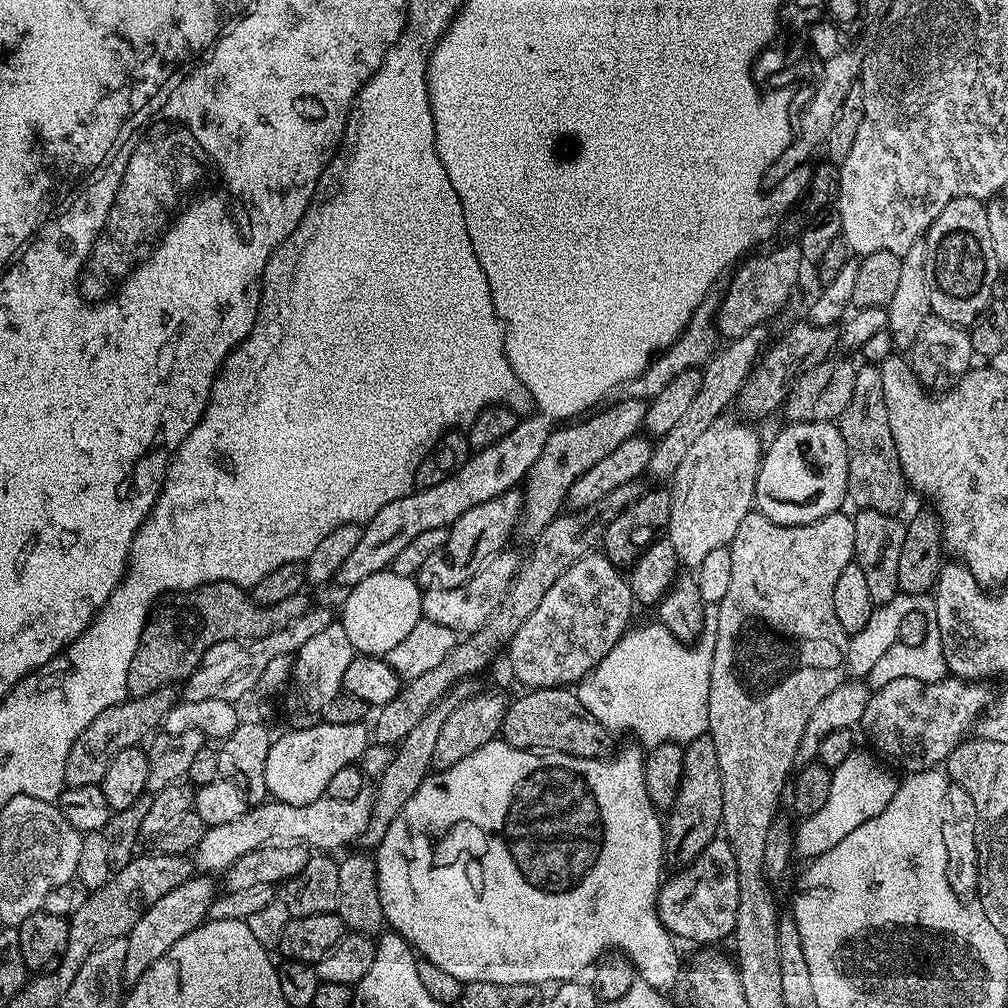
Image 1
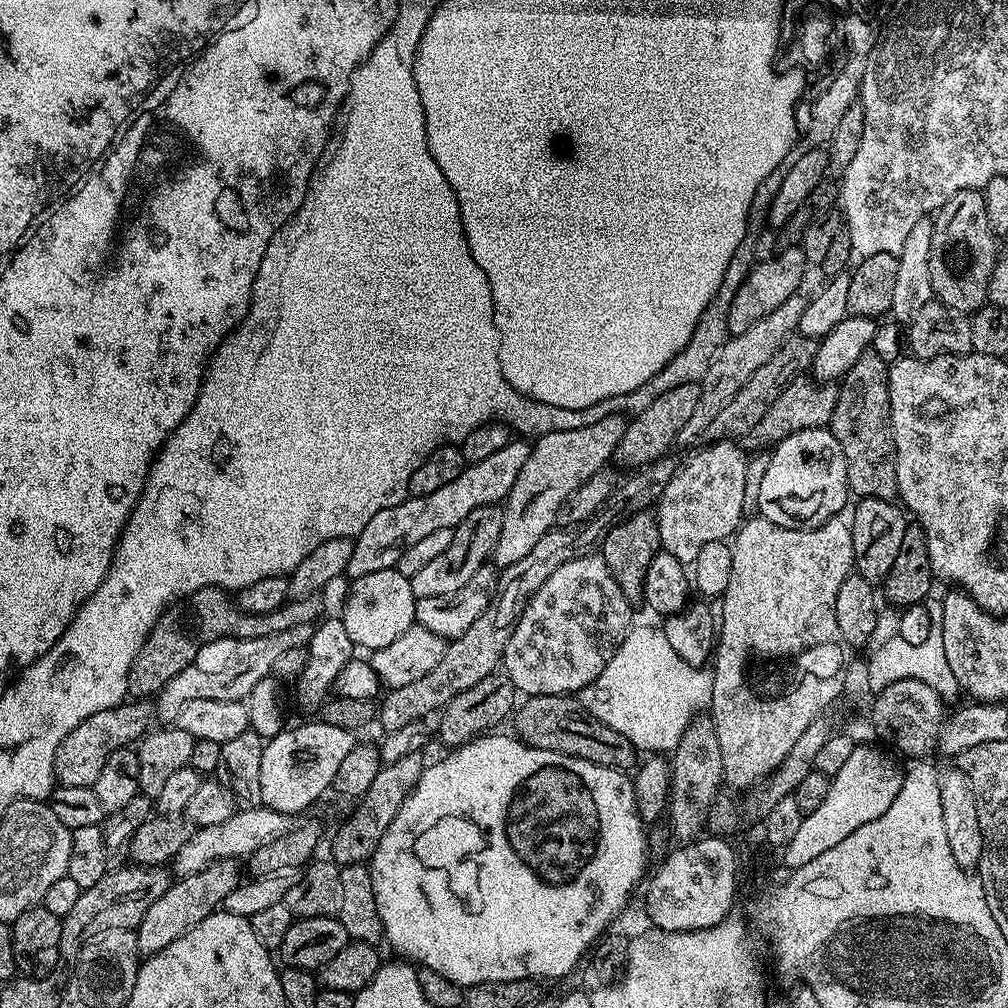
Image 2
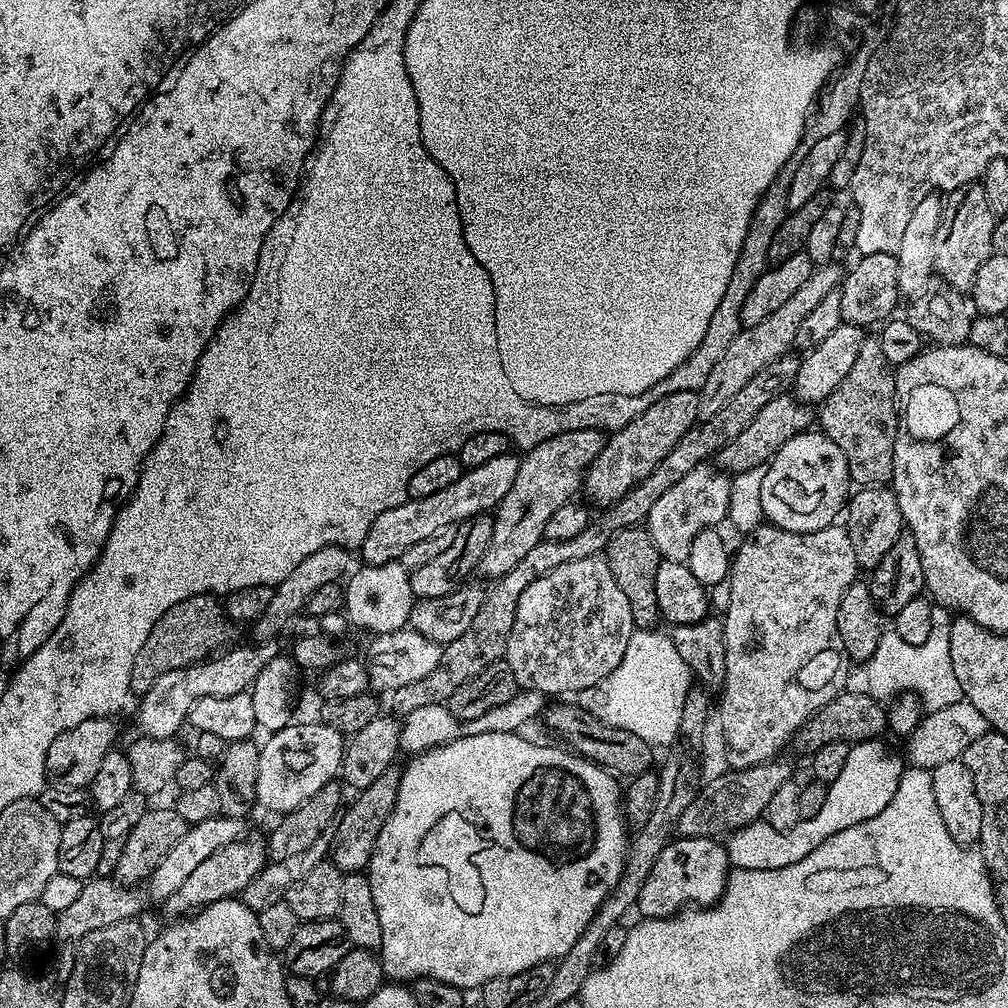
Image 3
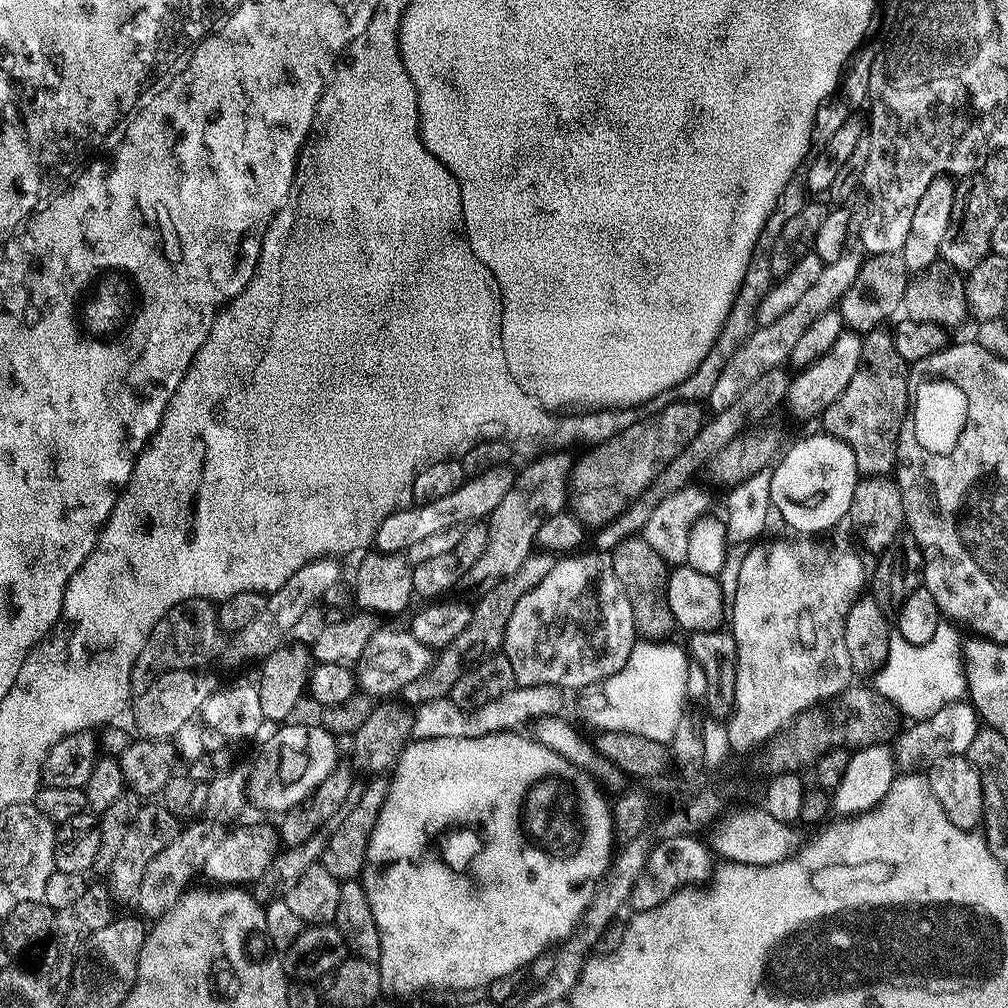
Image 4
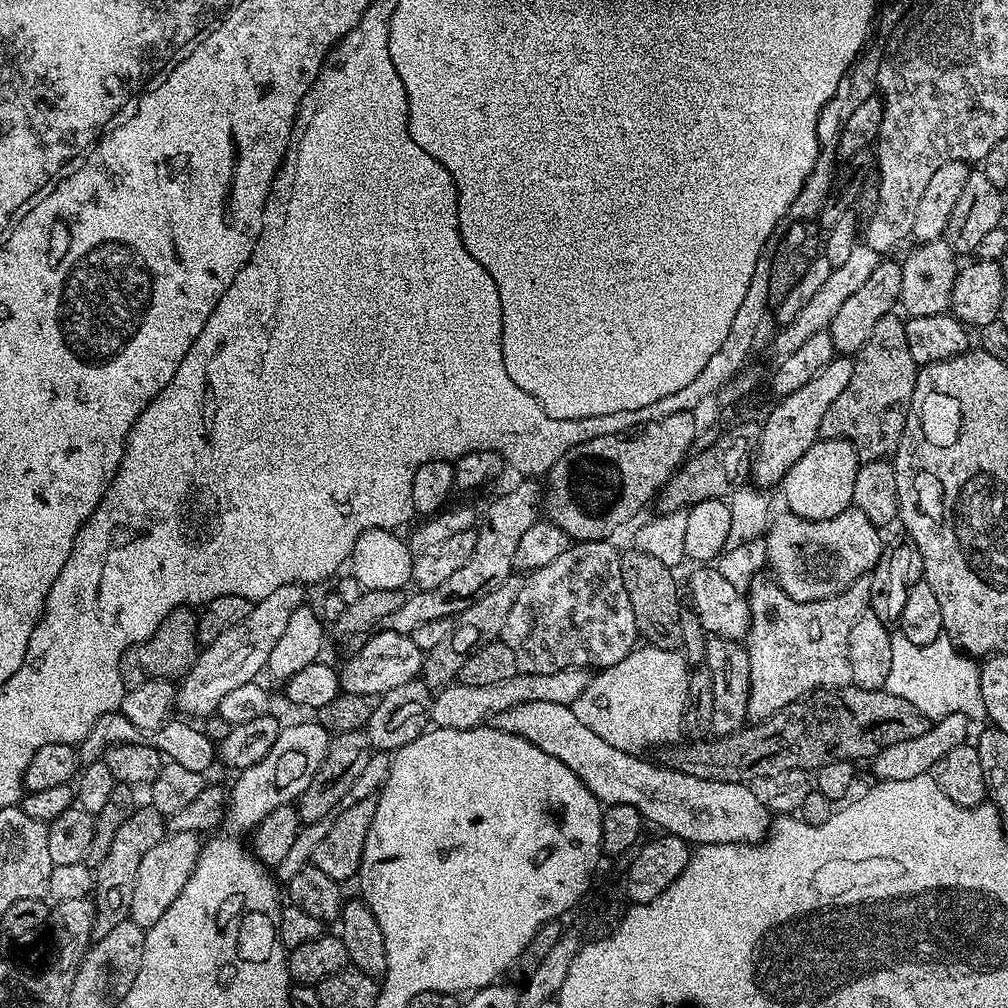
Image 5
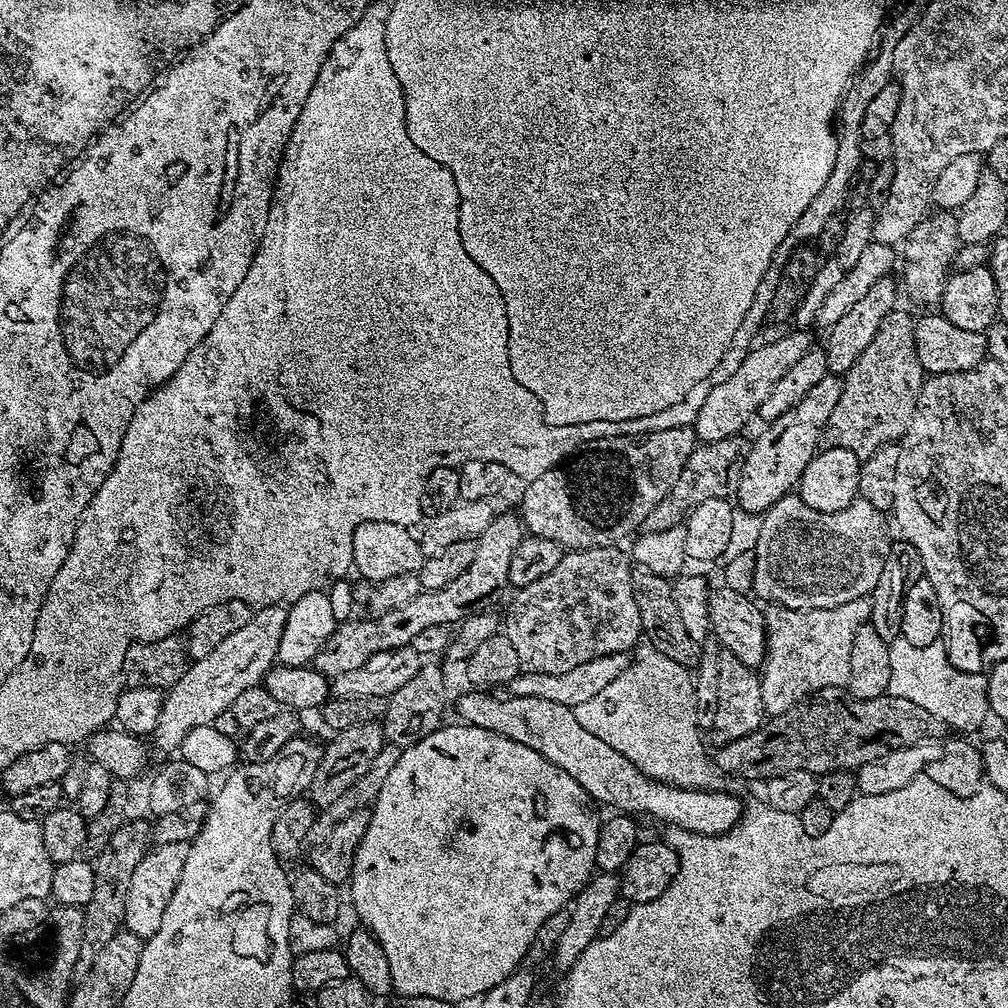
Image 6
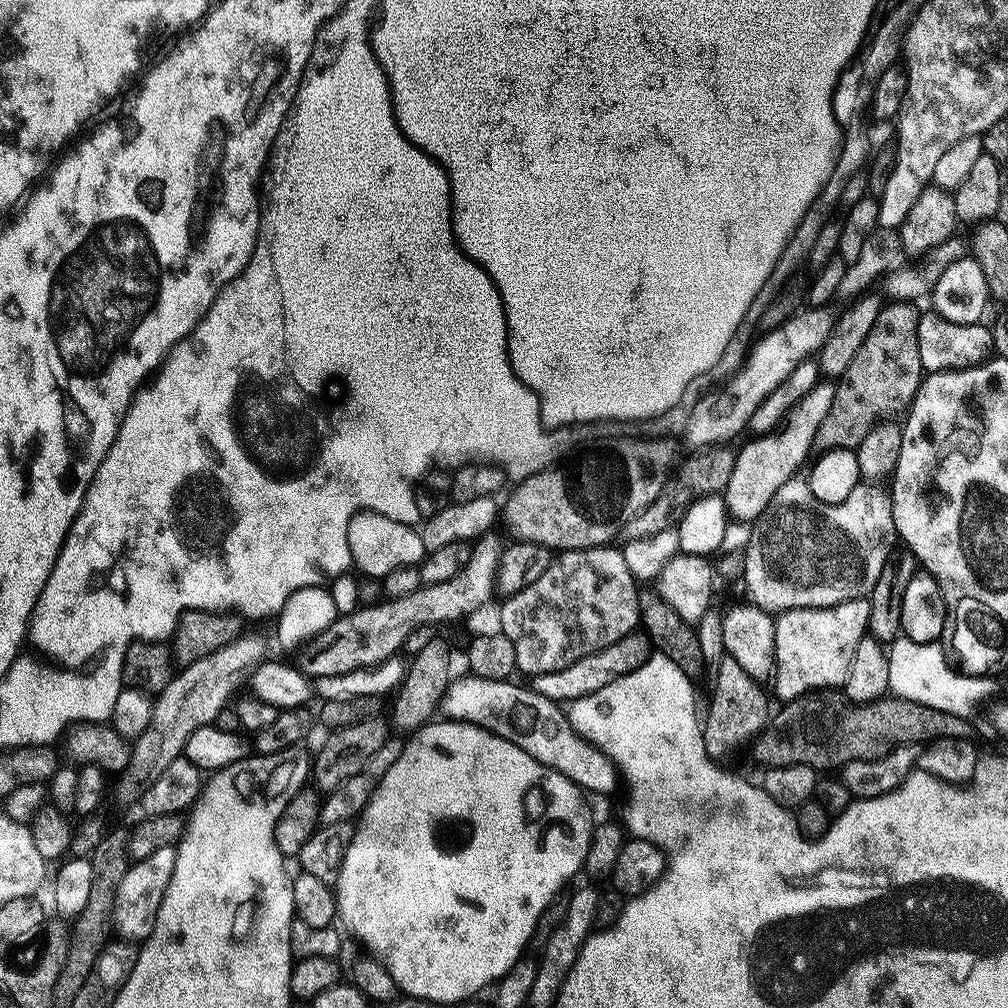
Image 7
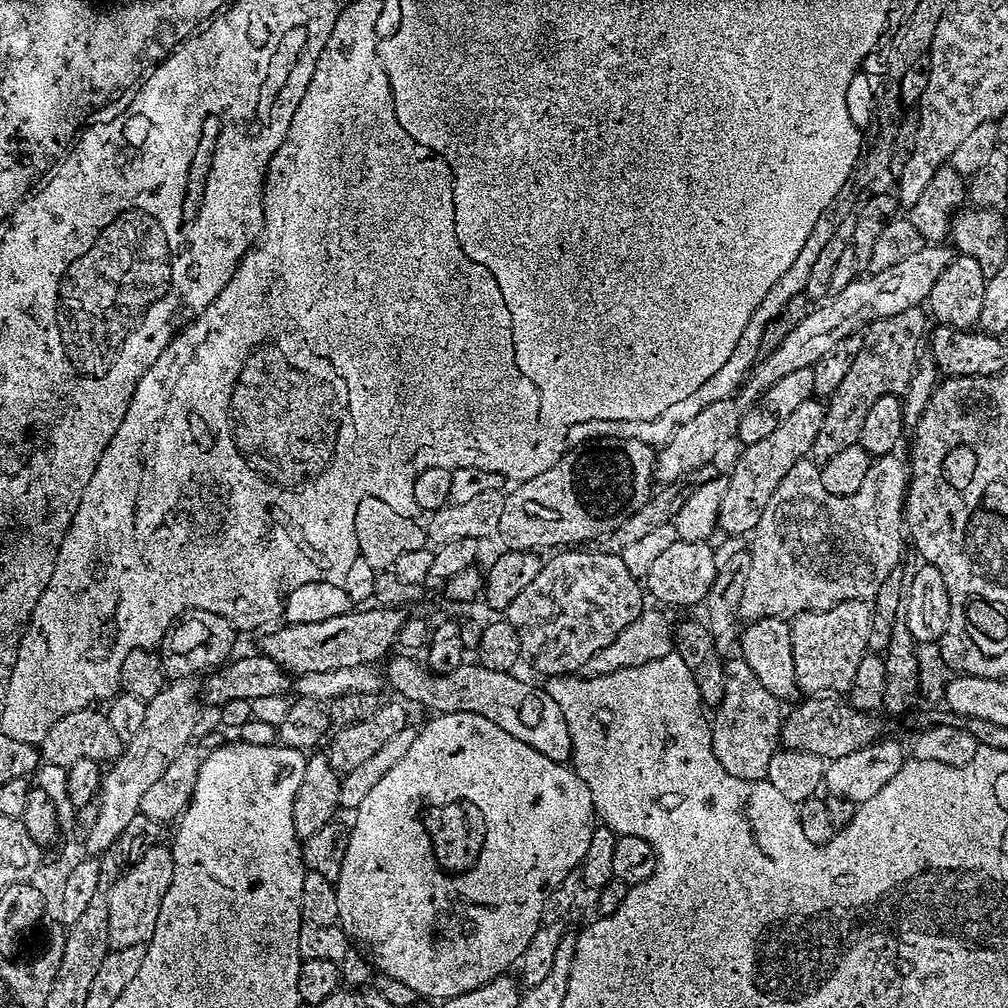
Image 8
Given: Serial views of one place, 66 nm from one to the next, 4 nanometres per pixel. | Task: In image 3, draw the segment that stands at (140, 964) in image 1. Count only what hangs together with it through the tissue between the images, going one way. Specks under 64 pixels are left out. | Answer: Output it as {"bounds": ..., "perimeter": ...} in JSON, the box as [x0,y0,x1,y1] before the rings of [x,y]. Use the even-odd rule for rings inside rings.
{"bounds":[162,835,269,918],"perimeter":[[[249,835],[222,846],[222,850],[214,850],[206,862],[202,862],[190,873],[190,878],[178,886],[178,891],[172,894],[168,900],[163,901],[162,908],[168,918],[184,918],[189,915],[190,910],[199,910],[208,904],[219,900],[227,900],[243,893],[245,886],[254,882],[254,878],[269,863],[268,845],[265,837]]]}

